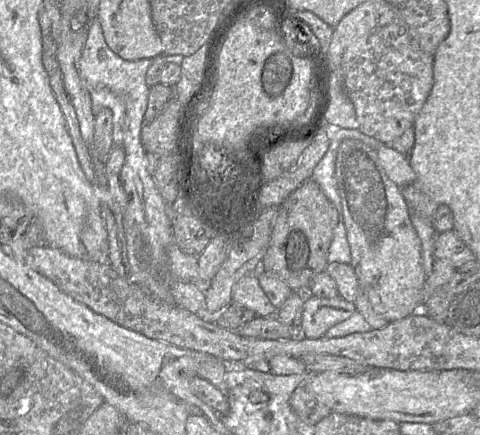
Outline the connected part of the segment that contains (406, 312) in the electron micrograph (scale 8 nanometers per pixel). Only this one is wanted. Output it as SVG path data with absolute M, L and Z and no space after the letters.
M344 139L340 143L335 177L350 247L350 264L360 291L388 323L416 313L422 309L422 291L427 276L421 264L420 240L410 221L401 188L385 173L377 151L360 140Z

